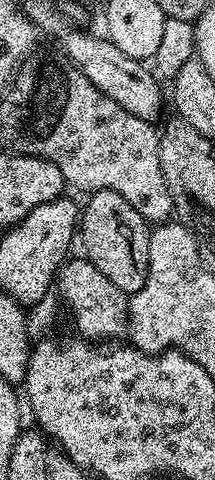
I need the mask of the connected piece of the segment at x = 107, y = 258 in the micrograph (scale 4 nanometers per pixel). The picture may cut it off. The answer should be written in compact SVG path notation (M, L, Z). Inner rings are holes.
M97 191L90 196L91 199L81 211L81 243L83 239L82 254L117 289L133 293L145 285L147 274L149 273L149 237L151 227L125 197L116 191Z

